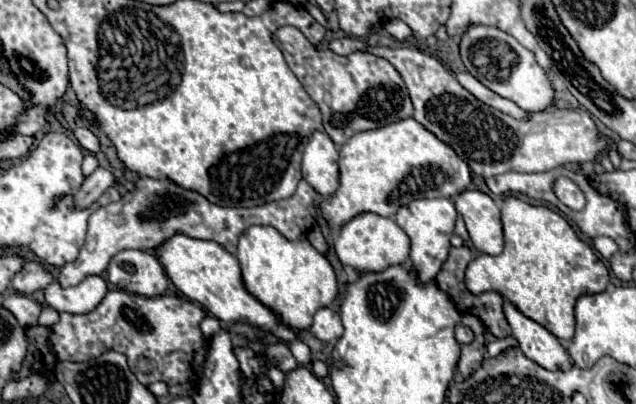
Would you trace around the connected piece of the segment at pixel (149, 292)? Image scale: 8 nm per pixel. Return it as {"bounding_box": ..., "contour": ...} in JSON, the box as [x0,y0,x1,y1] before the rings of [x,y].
{"bounding_box":[108,250,168,296],"contour":[[[122,250],[108,264],[108,280],[126,292],[140,296],[162,296],[168,278],[160,262],[146,250]]]}

